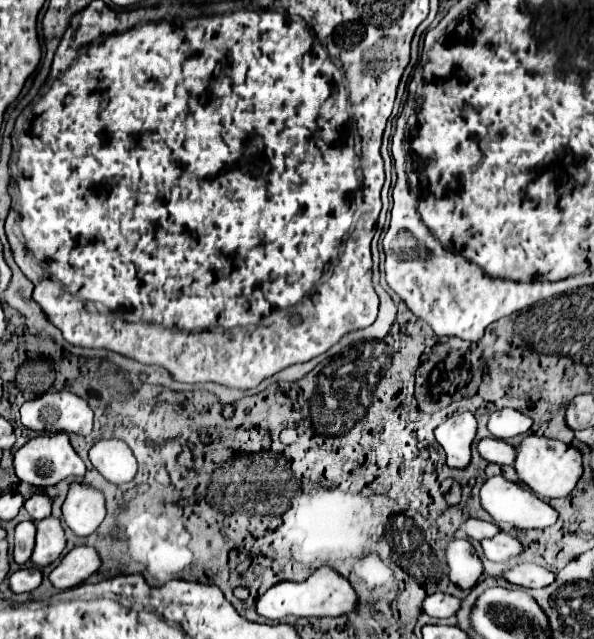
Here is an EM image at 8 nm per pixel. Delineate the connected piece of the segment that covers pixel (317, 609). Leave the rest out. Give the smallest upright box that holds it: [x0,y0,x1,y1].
[256,567,358,621]

